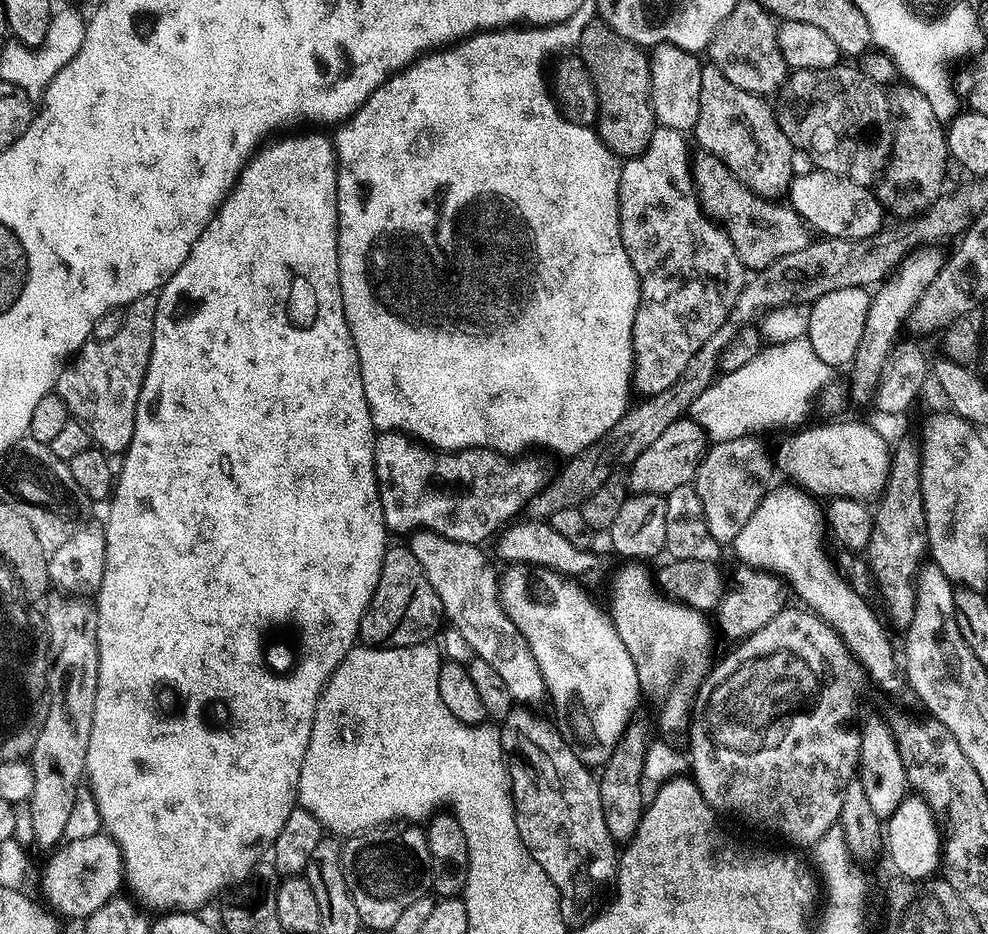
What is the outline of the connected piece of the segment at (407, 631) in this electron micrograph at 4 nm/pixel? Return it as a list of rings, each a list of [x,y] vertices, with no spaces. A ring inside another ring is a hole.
[[[407,546],[389,547],[384,553],[378,586],[360,623],[359,643],[369,648],[401,648],[423,644],[431,641],[436,631],[441,631],[440,620],[442,624],[444,619],[442,602],[434,586],[430,586],[426,570],[422,570],[418,558],[414,558]]]

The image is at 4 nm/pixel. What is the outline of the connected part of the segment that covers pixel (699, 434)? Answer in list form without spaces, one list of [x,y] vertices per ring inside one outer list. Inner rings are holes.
[[[690,416],[680,417],[672,422],[665,432],[629,465],[629,489],[637,495],[658,493],[667,496],[676,490],[678,486],[693,481],[697,468],[704,459],[704,453],[707,452],[709,446],[710,439],[703,427]]]

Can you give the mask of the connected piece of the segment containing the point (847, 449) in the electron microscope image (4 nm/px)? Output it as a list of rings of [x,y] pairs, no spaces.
[[[844,420],[841,424],[824,424],[821,428],[804,428],[797,434],[794,442],[797,448],[802,451],[798,456],[786,459],[784,468],[793,476],[791,479],[797,485],[802,486],[815,497],[845,496],[846,498],[872,502],[880,496],[888,482],[888,471],[892,465],[890,446],[881,435],[871,429],[867,422],[860,421],[859,424],[856,420]]]

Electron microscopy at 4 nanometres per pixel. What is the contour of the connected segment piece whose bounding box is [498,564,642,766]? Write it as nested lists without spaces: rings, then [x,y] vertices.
[[[513,564],[505,567],[502,575],[499,577],[498,583],[500,585],[500,605],[504,607],[504,612],[510,618],[510,622],[514,622],[514,626],[526,638],[529,643],[530,650],[533,652],[534,658],[537,660],[538,670],[541,671],[541,676],[544,679],[544,686],[547,695],[560,708],[565,708],[568,711],[568,720],[572,723],[572,732],[585,744],[584,749],[579,749],[578,755],[585,764],[589,766],[603,766],[614,754],[614,750],[621,741],[625,739],[626,733],[624,731],[628,728],[628,723],[632,720],[632,715],[636,712],[636,703],[641,703],[642,695],[640,693],[638,682],[638,670],[634,666],[634,658],[630,658],[630,650],[626,650],[626,646],[622,646],[622,638],[618,638],[618,630],[612,625],[611,615],[607,611],[604,612],[598,605],[592,601],[592,596],[586,589],[580,585],[575,579],[569,578],[563,572],[556,572],[552,568],[545,568],[543,566],[533,566],[530,564]]]

